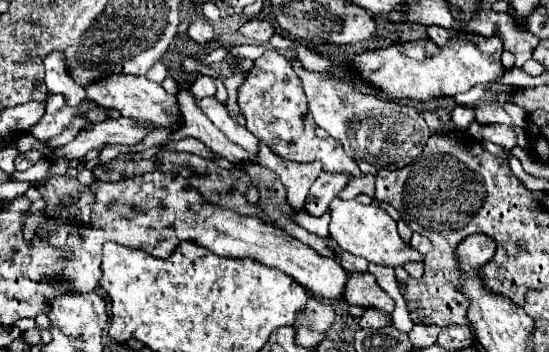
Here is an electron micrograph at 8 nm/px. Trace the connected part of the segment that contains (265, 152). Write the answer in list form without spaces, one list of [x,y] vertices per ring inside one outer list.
[[[261,145],[259,157],[257,157],[259,165],[265,165],[269,169],[273,169],[285,189],[287,189],[287,201],[295,207],[301,209],[305,205],[305,197],[309,193],[309,187],[313,185],[313,181],[319,177],[319,173],[323,171],[321,161],[311,161],[311,163],[295,163],[295,161],[287,161],[277,157],[269,147]]]

